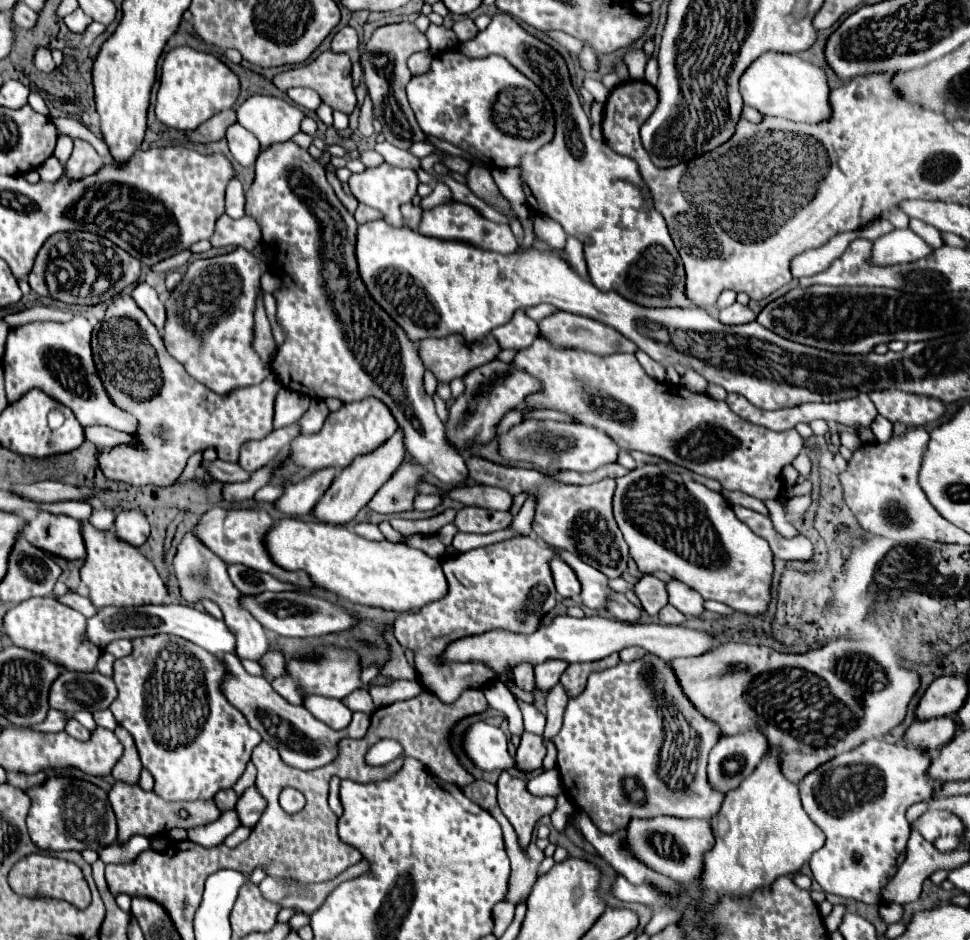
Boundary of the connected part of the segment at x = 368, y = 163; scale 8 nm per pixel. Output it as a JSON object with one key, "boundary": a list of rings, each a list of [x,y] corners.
{"boundary":[[[366,150],[366,152],[362,152],[360,154],[360,160],[362,160],[362,164],[366,166],[366,168],[376,168],[376,166],[380,166],[384,160],[382,160],[382,156],[376,152],[376,150]]]}

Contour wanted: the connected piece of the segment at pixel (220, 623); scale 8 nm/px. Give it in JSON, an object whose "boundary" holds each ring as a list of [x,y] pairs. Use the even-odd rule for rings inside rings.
{"boundary":[[[162,604],[162,606],[140,606],[140,608],[100,608],[92,620],[86,620],[88,624],[88,638],[96,640],[100,648],[106,648],[108,642],[118,640],[118,638],[138,638],[138,636],[148,636],[148,634],[176,634],[186,640],[192,640],[194,644],[202,646],[204,650],[212,654],[226,654],[236,650],[236,636],[234,632],[226,626],[224,620],[218,620],[210,616],[208,612],[200,612],[192,606],[182,606],[182,604]]]}

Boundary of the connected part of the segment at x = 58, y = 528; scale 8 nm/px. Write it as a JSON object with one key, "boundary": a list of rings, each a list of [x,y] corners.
{"boundary":[[[44,510],[38,512],[38,516],[26,524],[24,536],[30,544],[68,560],[86,556],[82,522],[64,514],[50,514]]]}

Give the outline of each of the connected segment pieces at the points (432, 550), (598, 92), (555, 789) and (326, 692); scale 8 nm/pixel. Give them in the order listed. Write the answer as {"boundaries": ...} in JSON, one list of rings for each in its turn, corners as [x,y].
{"boundaries":[[[[434,534],[434,536],[414,536],[414,538],[410,538],[410,536],[404,536],[404,544],[406,546],[412,546],[412,548],[418,548],[418,550],[424,550],[428,556],[434,556],[434,558],[440,558],[440,556],[444,556],[444,550],[446,550],[446,546],[438,540],[438,536]]],[[[585,79],[583,87],[587,89],[594,97],[594,100],[601,103],[606,103],[610,91],[602,84],[600,80]]],[[[556,768],[550,772],[540,772],[532,776],[528,780],[528,786],[530,786],[530,792],[534,792],[536,796],[558,796],[562,792],[560,774]]],[[[330,654],[318,662],[306,662],[306,660],[292,660],[286,668],[286,674],[276,678],[272,682],[272,688],[284,696],[290,704],[302,704],[306,696],[318,694],[318,696],[328,696],[328,698],[338,698],[342,700],[356,688],[362,688],[360,682],[360,666],[358,660],[350,654]]]]}

